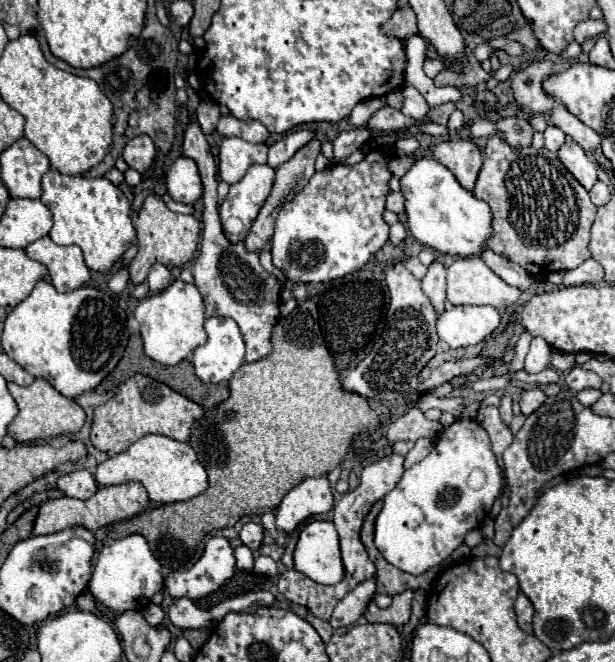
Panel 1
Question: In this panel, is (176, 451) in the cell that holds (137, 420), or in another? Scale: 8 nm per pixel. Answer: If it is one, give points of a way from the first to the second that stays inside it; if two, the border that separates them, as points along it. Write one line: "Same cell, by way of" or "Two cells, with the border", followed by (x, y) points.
Two cells, with the border (110, 455), (125, 452), (133, 442), (147, 434), (162, 434), (163, 436), (173, 438), (173, 440), (188, 442)

